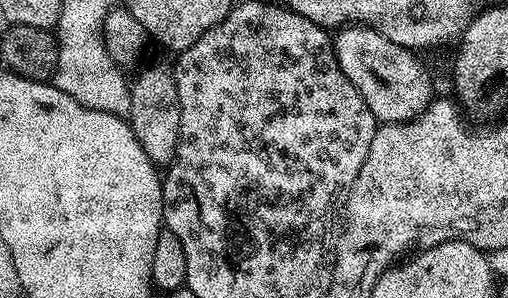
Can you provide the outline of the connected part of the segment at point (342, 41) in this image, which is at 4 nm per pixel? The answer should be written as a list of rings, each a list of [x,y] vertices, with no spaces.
[[[344,26],[334,33],[335,57],[349,82],[357,86],[365,106],[374,114],[376,121],[392,124],[411,120],[427,109],[433,99],[431,76],[427,68],[409,48],[389,42],[375,28]]]

